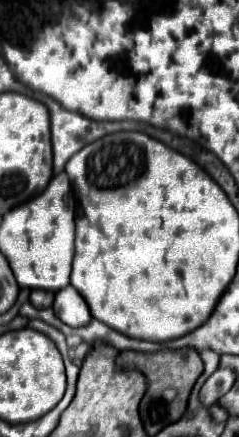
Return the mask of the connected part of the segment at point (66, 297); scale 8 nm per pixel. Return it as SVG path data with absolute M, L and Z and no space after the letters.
M71 285L55 293L53 311L69 327L85 327L93 319L85 299Z

